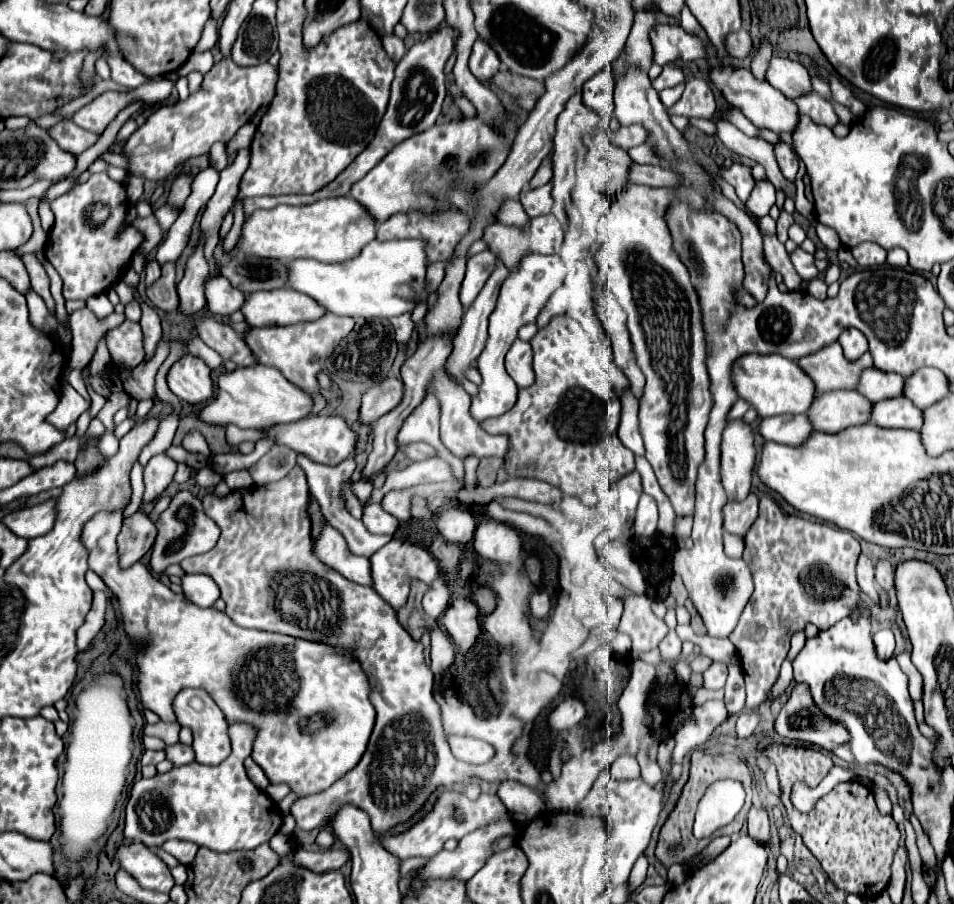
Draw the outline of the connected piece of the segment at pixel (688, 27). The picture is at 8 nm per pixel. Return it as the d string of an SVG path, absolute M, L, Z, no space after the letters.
M686 4L684 5L681 12L680 25L686 32L699 35L700 38L702 38L704 44L707 44L709 42L704 29L700 26Z

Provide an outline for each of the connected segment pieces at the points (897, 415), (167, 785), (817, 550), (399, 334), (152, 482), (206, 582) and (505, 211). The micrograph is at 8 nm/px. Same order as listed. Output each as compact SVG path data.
M904 396L898 398L886 398L872 404L870 422L880 428L920 428L920 410L910 400L904 400Z
M232 724L230 736L232 736L232 754L218 766L200 766L192 762L184 766L174 766L166 774L160 774L148 780L144 778L138 780L130 790L130 800L126 806L124 836L128 840L140 840L148 848L156 848L156 846L162 846L166 840L178 838L178 840L196 842L198 846L206 846L214 852L252 850L260 844L266 844L280 830L282 814L272 798L268 802L266 792L252 786L244 770L244 760L252 752L252 736L256 736L256 732L252 732L252 728L248 728L246 724Z
M772 498L760 500L758 518L744 540L744 562L752 572L754 592L744 608L744 614L740 616L738 626L730 634L730 642L740 654L742 672L746 678L746 708L754 710L768 698L768 692L778 678L780 664L784 662L790 648L790 636L796 630L804 630L806 624L814 624L818 626L818 630L826 630L838 620L852 616L854 608L858 610L860 586L856 582L856 562L860 556L860 542L854 538L852 532L840 530L836 526L818 524L800 516L786 516L780 512Z
M400 314L396 318L390 318L390 324L394 326L394 334L398 342L410 342L414 332L414 322L410 320L410 314Z
M156 454L150 458L150 462L144 468L144 496L142 504L154 502L172 482L172 476L176 472L176 462L168 458L166 454Z
M184 574L182 594L186 600L190 600L200 608L208 608L220 598L220 590L216 588L216 582L204 574Z
M514 198L506 200L504 206L498 212L498 222L508 224L508 226L524 226L526 220L528 220L528 216L526 216L522 204L518 200L514 200Z

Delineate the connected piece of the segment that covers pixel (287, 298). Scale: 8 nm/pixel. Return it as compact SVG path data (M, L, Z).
M280 288L280 290L246 294L246 300L240 312L244 314L244 320L250 326L260 328L260 326L290 326L296 322L316 320L324 314L324 308L320 308L320 304L316 304L314 300L308 300L308 296L300 296L300 292L292 292L290 288Z

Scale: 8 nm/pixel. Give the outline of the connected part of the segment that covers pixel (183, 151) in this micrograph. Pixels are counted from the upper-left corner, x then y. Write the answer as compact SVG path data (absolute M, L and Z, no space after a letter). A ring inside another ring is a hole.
M220 60L208 74L204 74L204 82L196 94L192 94L186 102L162 106L152 112L146 124L122 144L122 154L128 158L128 174L144 176L148 180L162 180L182 160L208 154L214 142L228 144L238 128L246 124L260 106L272 102L276 82L278 66L268 62L242 67L236 66L232 60Z

